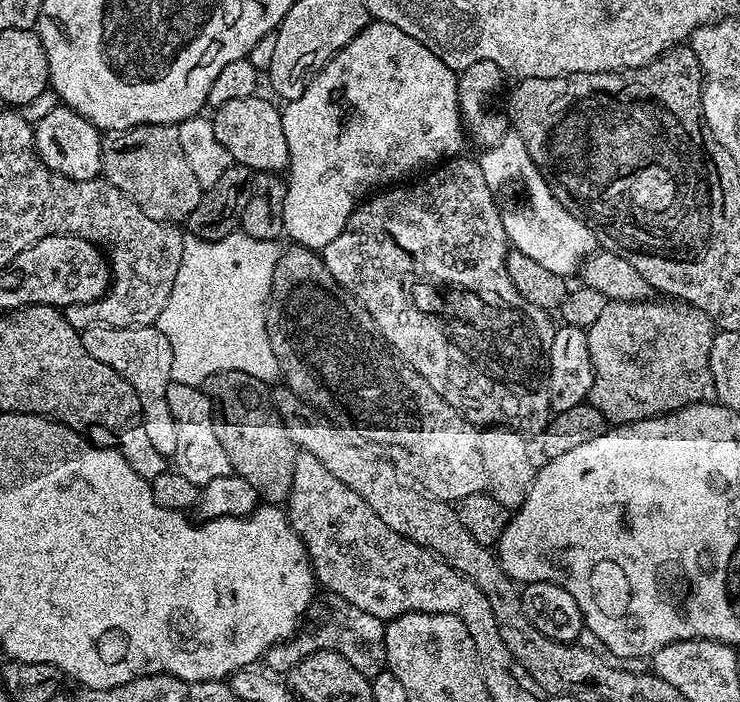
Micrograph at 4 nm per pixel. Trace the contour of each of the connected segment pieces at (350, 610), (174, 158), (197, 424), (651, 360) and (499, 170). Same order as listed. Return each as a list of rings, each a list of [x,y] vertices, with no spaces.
[[[331,594],[322,596],[313,599],[312,607],[306,613],[306,623],[302,628],[302,636],[304,632],[303,651],[305,653],[320,649],[336,651],[346,658],[346,661],[350,662],[355,669],[360,670],[364,676],[369,678],[385,671],[385,621],[374,618],[374,614],[366,614],[366,610],[358,610],[358,606],[346,602],[340,596]]]
[[[143,124],[129,132],[109,135],[102,146],[102,176],[137,204],[142,214],[164,224],[187,221],[202,195],[198,178],[194,178],[194,170],[182,154],[174,124]]]
[[[175,382],[169,384],[166,390],[166,406],[170,406],[170,414],[174,414],[174,427],[178,430],[178,450],[174,457],[175,471],[197,486],[214,482],[214,478],[233,475],[230,458],[216,433],[212,402],[203,387]]]
[[[660,298],[635,300],[634,302],[609,300],[606,310],[602,310],[602,315],[594,321],[594,326],[590,326],[586,331],[588,333],[588,345],[590,346],[590,362],[594,366],[594,382],[592,383],[590,402],[604,415],[605,421],[616,426],[633,424],[639,420],[649,420],[655,416],[665,416],[667,412],[677,412],[678,409],[691,404],[715,401],[714,378],[710,374],[710,346],[714,335],[714,325],[707,314],[702,310],[693,308],[691,304],[681,303],[677,306],[675,303],[665,302]]]
[[[508,130],[500,142],[492,147],[485,147],[480,154],[478,163],[489,187],[499,190],[507,184],[521,184],[528,195],[524,200],[525,208],[503,213],[509,245],[527,258],[534,258],[534,261],[551,273],[565,278],[572,278],[575,272],[577,275],[584,261],[597,251],[596,239],[581,220],[574,218],[574,214],[570,214],[570,210],[566,210],[562,202],[554,198],[540,168],[534,166],[530,152],[526,150],[526,142],[522,142],[522,138],[515,131]]]

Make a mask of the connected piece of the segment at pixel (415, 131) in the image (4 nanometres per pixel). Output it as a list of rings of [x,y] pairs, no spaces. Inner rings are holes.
[[[373,19],[369,22],[342,51],[332,56],[328,65],[312,79],[310,86],[302,94],[302,98],[289,100],[283,105],[280,114],[282,134],[286,134],[286,146],[288,147],[288,167],[286,169],[288,193],[284,203],[284,236],[292,239],[289,241],[301,248],[323,250],[326,246],[330,246],[330,242],[334,242],[334,238],[338,238],[338,234],[342,234],[350,214],[355,210],[356,205],[361,203],[362,198],[393,182],[403,181],[408,178],[403,178],[403,176],[408,176],[411,172],[421,171],[420,173],[423,173],[425,170],[435,169],[449,158],[455,157],[459,153],[456,151],[463,146],[464,142],[466,144],[466,131],[464,121],[460,116],[456,80],[457,73],[450,66],[446,66],[446,62],[442,62],[438,54],[434,54],[422,42],[418,42],[418,38],[410,38],[410,34],[398,30],[398,26],[390,26],[381,20]]]

